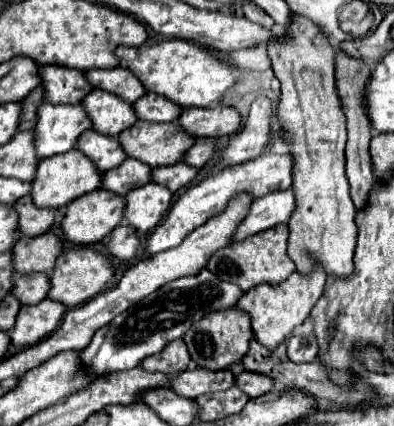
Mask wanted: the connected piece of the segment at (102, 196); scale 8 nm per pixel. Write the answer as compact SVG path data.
M90 191L68 203L60 229L74 245L90 245L106 237L122 219L124 199L110 191Z

